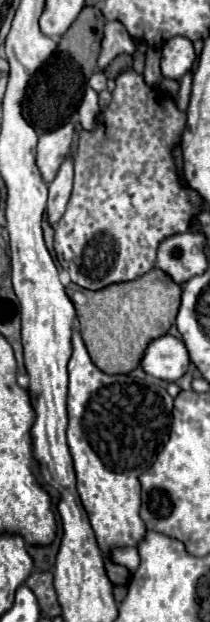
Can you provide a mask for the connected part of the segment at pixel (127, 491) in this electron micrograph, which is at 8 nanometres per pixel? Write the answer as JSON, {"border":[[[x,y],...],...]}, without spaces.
{"border":[[[74,329],[74,351],[68,363],[68,447],[74,461],[74,473],[76,473],[76,485],[82,499],[82,505],[90,517],[90,525],[96,533],[96,541],[106,553],[106,573],[112,581],[112,585],[126,585],[130,571],[126,567],[114,565],[108,559],[108,551],[112,547],[136,547],[140,539],[146,535],[146,527],[142,527],[140,519],[140,473],[148,471],[156,453],[158,453],[158,441],[166,441],[170,433],[172,423],[172,397],[166,393],[164,387],[158,385],[158,381],[150,375],[134,377],[134,375],[106,375],[102,373],[90,359],[86,345],[80,337],[80,331]]]}

